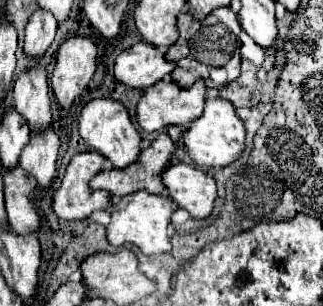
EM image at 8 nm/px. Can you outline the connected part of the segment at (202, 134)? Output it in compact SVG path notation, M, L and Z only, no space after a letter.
M220 97L208 99L202 117L196 119L184 133L188 155L202 167L226 167L238 161L244 153L244 139L246 139L246 127L238 117L236 107Z

